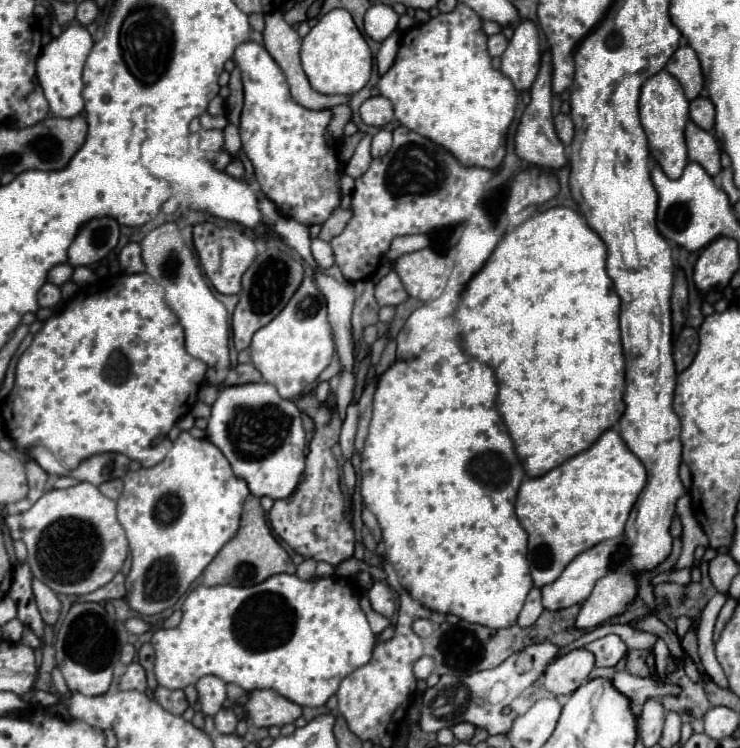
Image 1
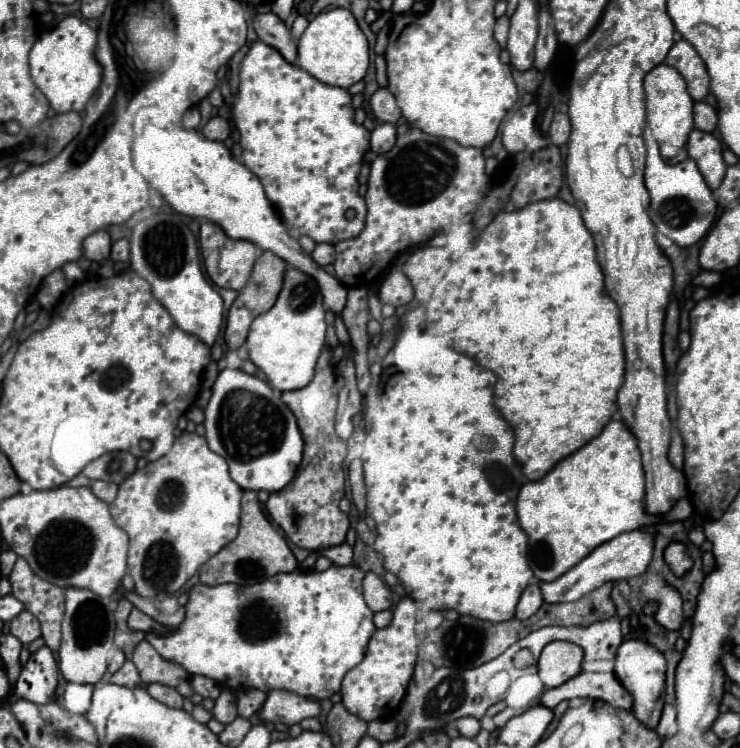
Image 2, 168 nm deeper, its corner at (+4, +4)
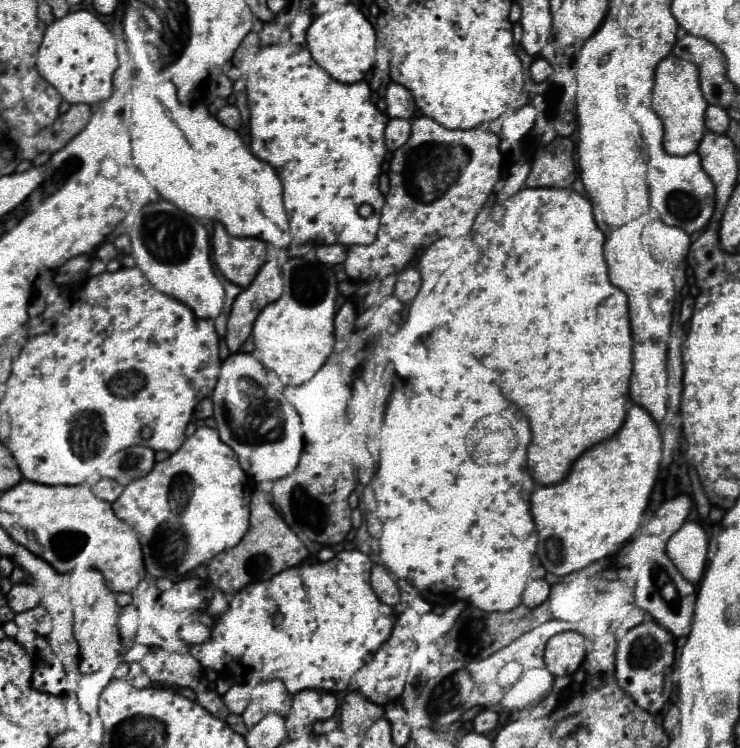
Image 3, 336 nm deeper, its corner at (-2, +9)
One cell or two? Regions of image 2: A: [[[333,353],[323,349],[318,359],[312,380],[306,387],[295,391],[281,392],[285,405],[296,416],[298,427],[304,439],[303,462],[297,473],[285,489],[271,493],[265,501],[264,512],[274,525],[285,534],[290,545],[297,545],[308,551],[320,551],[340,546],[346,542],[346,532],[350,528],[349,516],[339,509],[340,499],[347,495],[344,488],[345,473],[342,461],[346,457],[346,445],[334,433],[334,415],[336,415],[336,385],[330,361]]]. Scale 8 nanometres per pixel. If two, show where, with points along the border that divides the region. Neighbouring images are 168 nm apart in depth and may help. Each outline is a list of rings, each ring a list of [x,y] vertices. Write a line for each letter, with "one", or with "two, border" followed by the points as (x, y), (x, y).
A: one

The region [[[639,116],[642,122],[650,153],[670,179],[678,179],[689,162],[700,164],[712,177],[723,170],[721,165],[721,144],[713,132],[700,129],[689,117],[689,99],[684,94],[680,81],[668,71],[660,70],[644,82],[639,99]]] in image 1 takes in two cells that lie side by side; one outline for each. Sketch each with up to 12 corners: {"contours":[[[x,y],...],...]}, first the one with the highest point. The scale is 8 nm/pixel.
{"contours":[[[660,70],[644,82],[639,116],[650,153],[670,179],[689,163],[689,99]],[[691,120],[685,128],[689,162],[712,177],[723,170],[721,144]]]}

